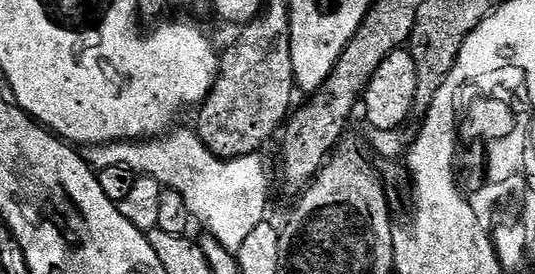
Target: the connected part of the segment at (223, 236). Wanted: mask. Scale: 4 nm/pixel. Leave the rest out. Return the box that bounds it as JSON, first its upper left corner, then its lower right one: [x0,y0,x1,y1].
[87,127,269,250]

